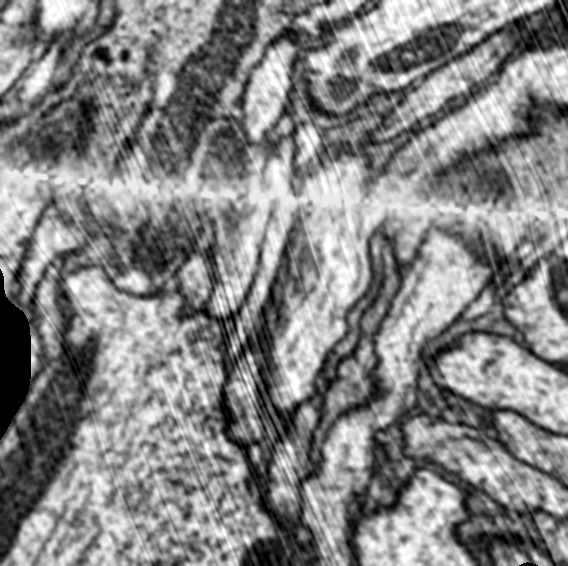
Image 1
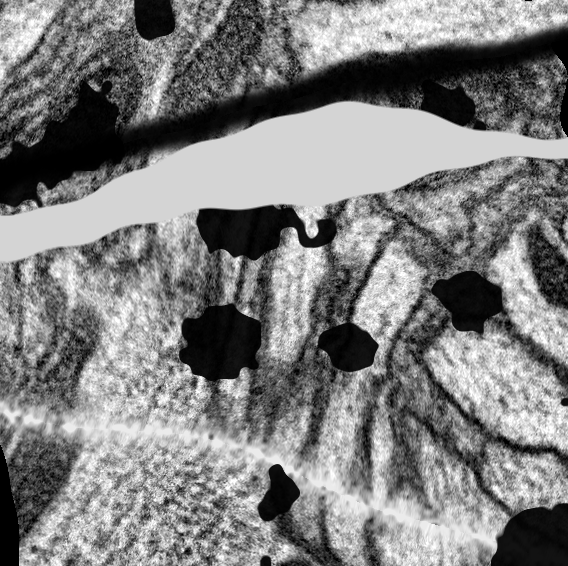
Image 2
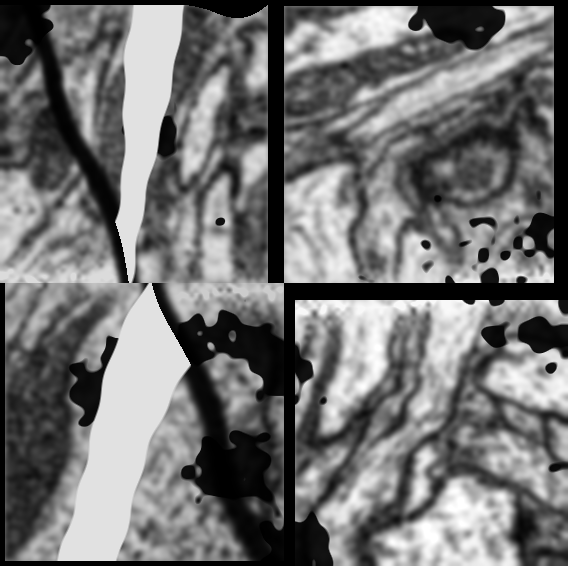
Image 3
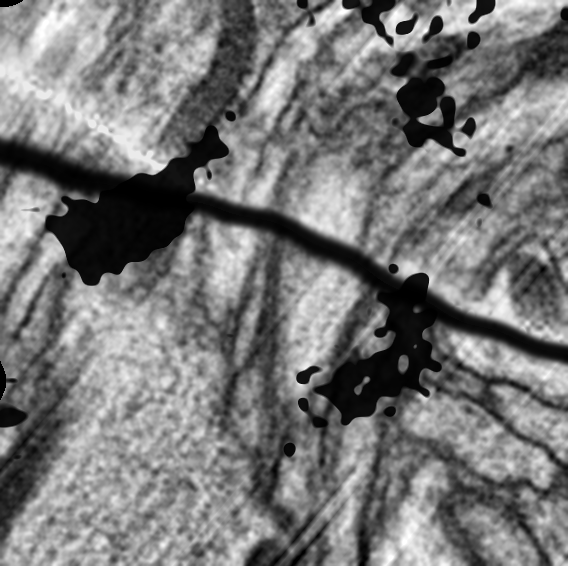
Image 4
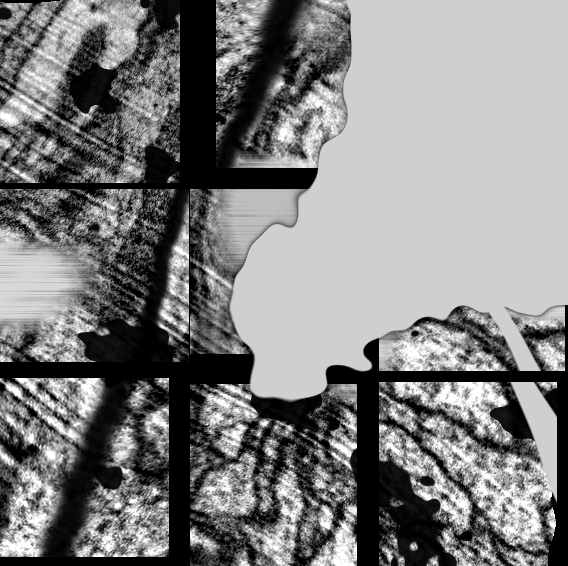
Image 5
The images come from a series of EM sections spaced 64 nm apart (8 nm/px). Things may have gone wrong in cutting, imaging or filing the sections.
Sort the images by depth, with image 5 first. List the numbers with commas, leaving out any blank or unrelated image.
5, 4, 1, 3, 2

